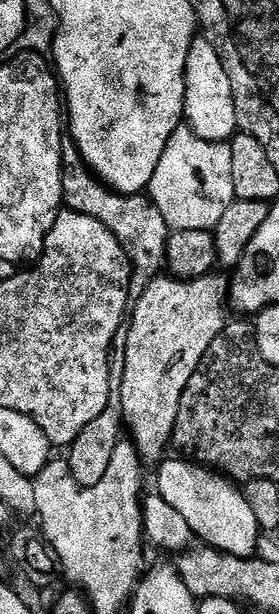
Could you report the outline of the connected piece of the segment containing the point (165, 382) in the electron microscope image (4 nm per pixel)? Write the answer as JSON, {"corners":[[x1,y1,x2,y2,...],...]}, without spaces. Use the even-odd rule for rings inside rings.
{"corners":[[212,273,196,279,157,277,147,286,145,293,138,295,130,308,129,326,125,331,125,373,119,392,126,434,131,434,128,435,130,442,135,444,144,464,158,465,168,454,185,385,189,385,189,377,193,377,197,365,201,365,209,345,213,345,229,322,229,279,226,274,219,274,223,273]]}

